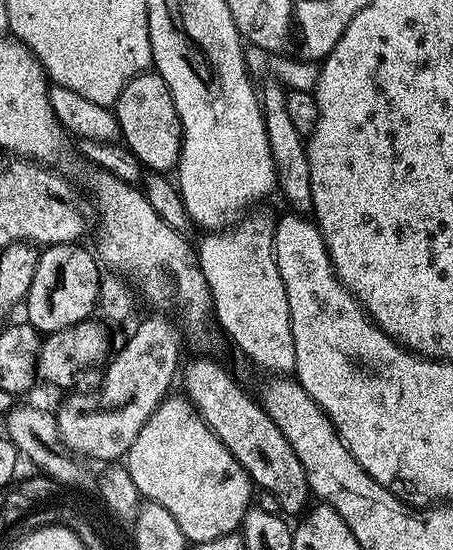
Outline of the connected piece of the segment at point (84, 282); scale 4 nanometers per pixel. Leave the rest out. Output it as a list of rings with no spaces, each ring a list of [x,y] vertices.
[[[79,243],[49,244],[38,255],[34,282],[30,282],[26,301],[26,309],[28,308],[26,320],[41,334],[66,330],[66,326],[83,324],[93,315],[92,311],[97,311],[98,301],[102,295],[101,265],[95,255],[92,257],[86,249],[80,247]]]

